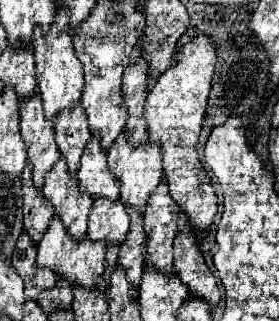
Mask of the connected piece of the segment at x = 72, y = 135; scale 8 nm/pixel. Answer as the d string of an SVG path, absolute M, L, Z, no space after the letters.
M81 104L59 112L59 116L55 120L55 142L59 146L61 156L65 158L67 166L69 166L71 176L77 176L79 160L83 156L83 150L85 150L85 144L89 142L89 138L91 138L89 124L85 120L85 112L83 112Z

